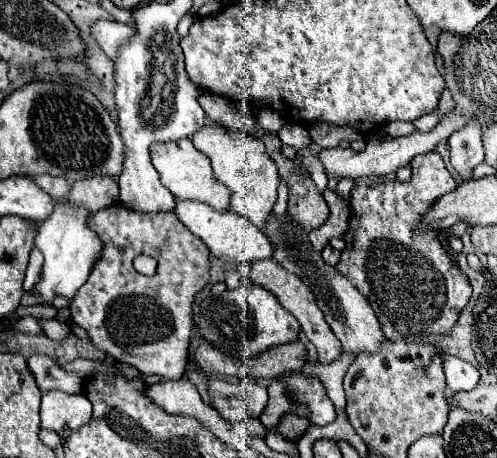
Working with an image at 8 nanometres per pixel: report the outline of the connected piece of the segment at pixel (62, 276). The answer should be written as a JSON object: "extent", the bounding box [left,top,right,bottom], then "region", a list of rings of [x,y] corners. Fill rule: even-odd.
{"extent":[27,201,101,307],"region":[[[57,201],[55,211],[40,225],[35,238],[35,246],[41,249],[45,263],[35,287],[27,293],[29,305],[43,305],[49,307],[57,295],[65,299],[73,299],[79,287],[87,281],[93,263],[99,259],[101,241],[89,231],[87,227],[89,213],[85,209],[73,209]]]}

